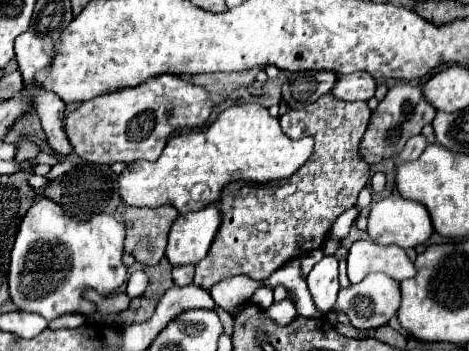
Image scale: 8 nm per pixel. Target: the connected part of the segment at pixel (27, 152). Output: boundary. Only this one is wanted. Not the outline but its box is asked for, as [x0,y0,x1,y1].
[17,139,39,163]

